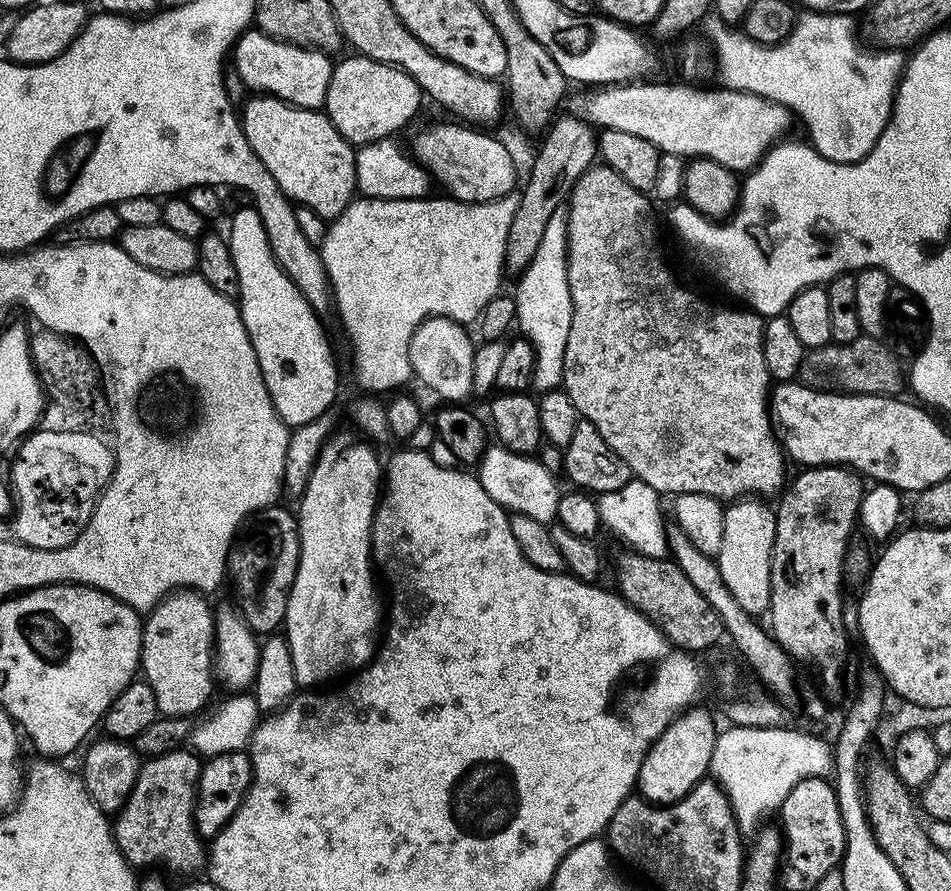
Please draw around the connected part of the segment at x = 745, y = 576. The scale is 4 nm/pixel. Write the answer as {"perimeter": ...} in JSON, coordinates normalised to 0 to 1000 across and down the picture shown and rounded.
{"perimeter":[[[775,559],[761,571],[759,617],[755,625],[759,649],[768,661],[768,667],[772,667],[776,680],[792,689],[803,689],[808,685],[815,594],[816,577],[813,567],[802,560]]]}

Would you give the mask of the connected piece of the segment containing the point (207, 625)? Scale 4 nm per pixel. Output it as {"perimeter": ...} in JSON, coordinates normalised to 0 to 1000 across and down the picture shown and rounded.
{"perimeter":[[[182,662],[155,688],[150,697],[147,722],[149,761],[158,774],[162,774],[162,783],[166,783],[166,797],[171,802],[205,805],[205,799],[212,798],[215,789],[223,781],[227,698],[224,679],[219,679],[219,673],[218,668],[205,662]]]}

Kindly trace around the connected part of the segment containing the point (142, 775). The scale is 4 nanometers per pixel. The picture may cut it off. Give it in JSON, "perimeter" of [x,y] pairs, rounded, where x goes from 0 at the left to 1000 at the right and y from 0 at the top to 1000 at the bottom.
{"perimeter":[[[197,838],[184,840],[169,848],[155,850],[148,856],[141,887],[137,887],[137,896],[132,896],[126,910],[121,912],[118,925],[118,938],[122,942],[124,954],[140,975],[160,976],[163,970],[169,970],[181,979],[202,979],[205,974],[216,973],[217,947],[206,935],[206,879],[211,861],[211,850]]]}

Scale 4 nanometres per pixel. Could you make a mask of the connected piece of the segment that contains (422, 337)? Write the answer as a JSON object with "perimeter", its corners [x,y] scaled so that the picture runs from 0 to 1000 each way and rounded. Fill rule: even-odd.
{"perimeter":[[[454,355],[438,366],[433,373],[429,396],[433,421],[443,426],[454,440],[460,440],[467,451],[488,451],[497,443],[498,382],[492,378],[487,363],[468,355]]]}

